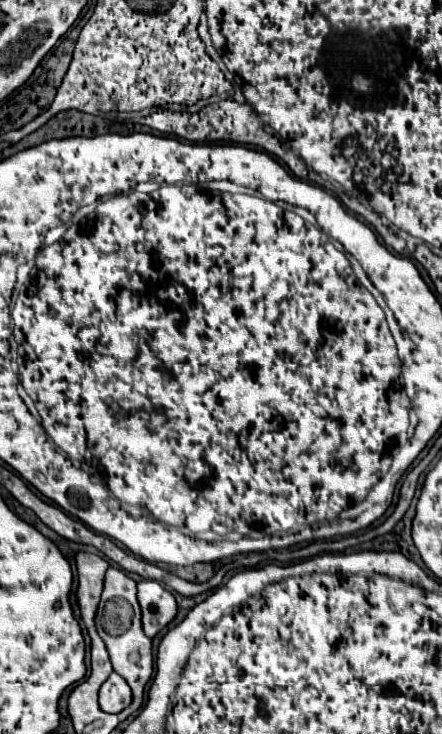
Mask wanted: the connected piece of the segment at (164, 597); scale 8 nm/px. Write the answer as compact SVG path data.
M139 581L137 583L137 601L141 605L141 623L147 637L155 637L177 613L177 603L171 591L167 591L157 581Z

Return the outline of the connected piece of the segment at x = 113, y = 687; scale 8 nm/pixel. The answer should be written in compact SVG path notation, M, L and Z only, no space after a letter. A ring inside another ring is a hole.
M111 673L109 679L99 689L99 707L105 713L121 713L131 703L131 689L125 679Z

